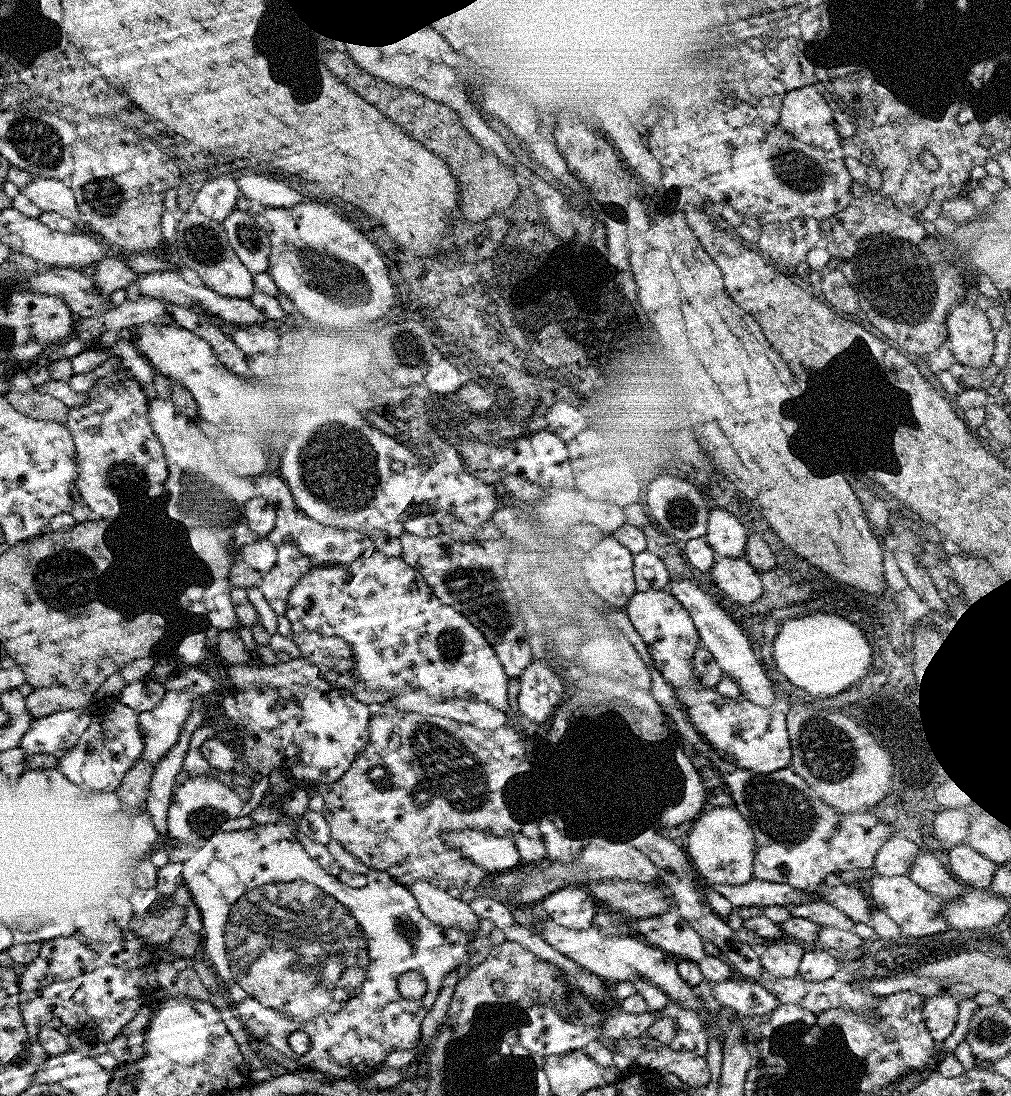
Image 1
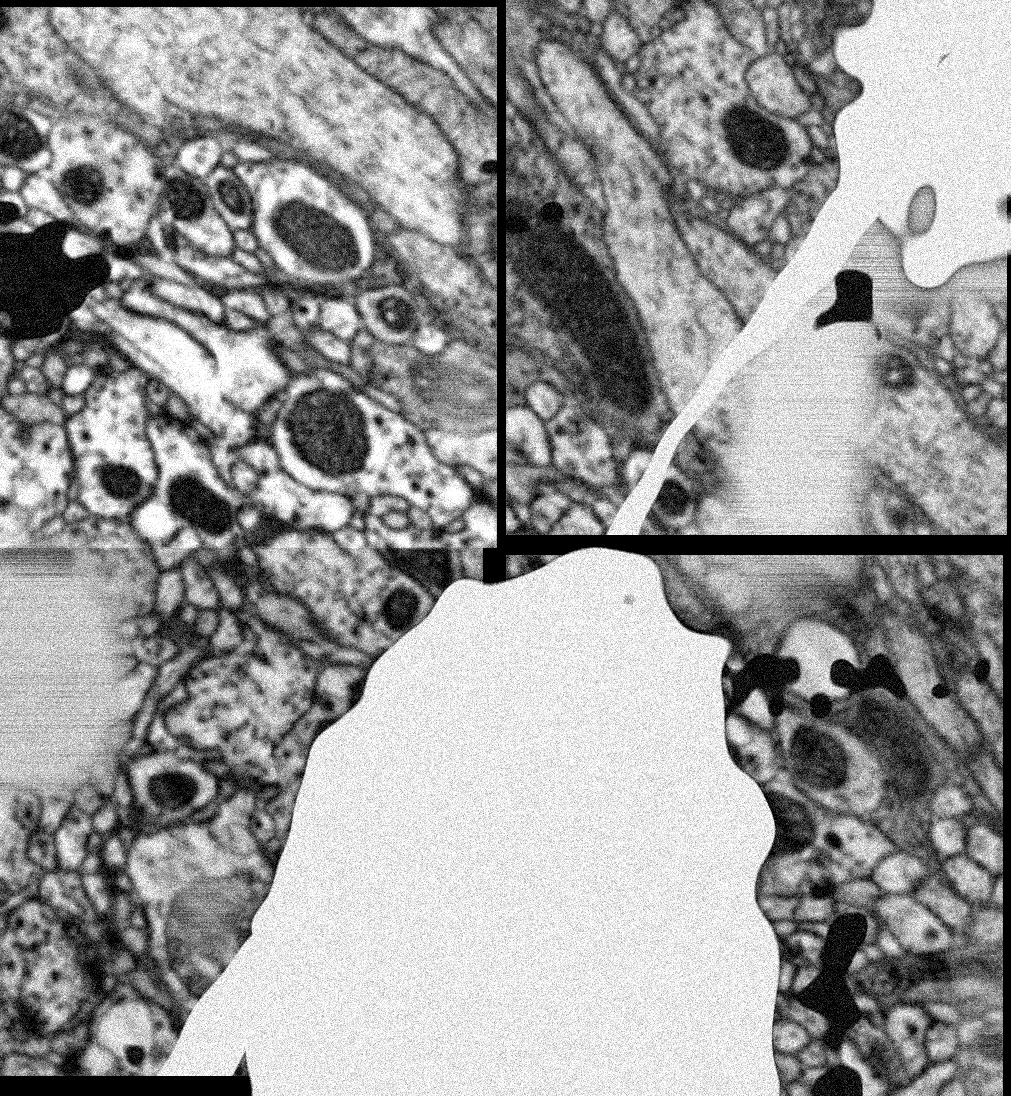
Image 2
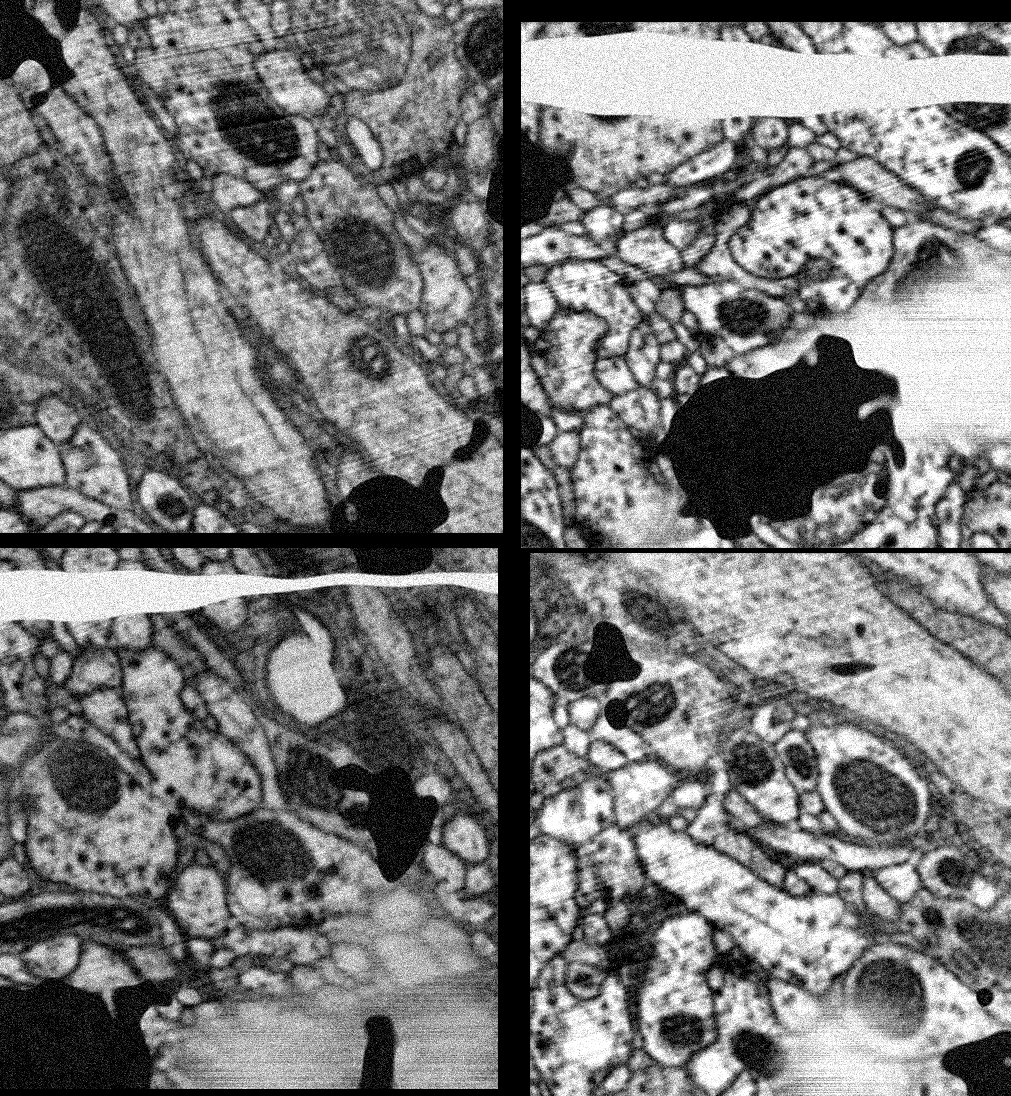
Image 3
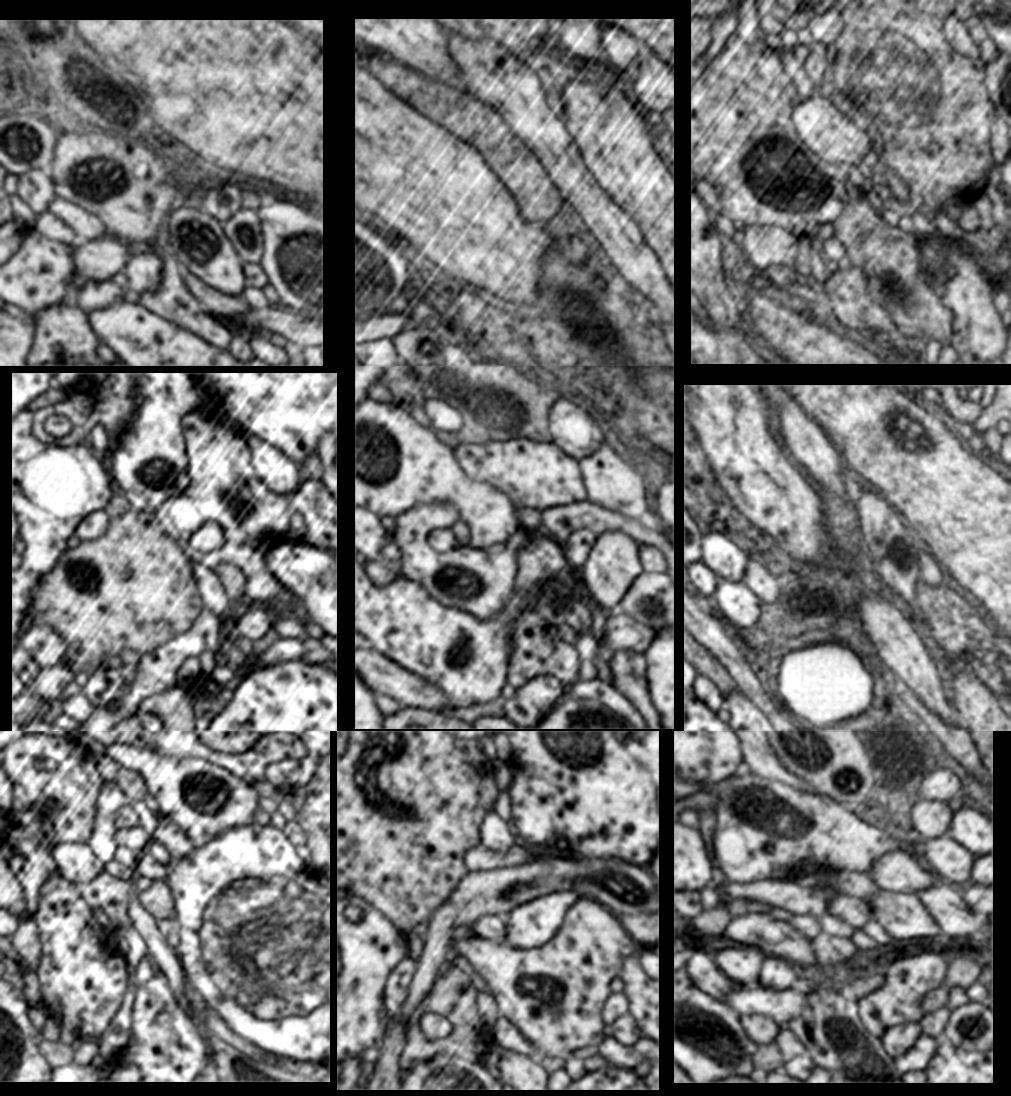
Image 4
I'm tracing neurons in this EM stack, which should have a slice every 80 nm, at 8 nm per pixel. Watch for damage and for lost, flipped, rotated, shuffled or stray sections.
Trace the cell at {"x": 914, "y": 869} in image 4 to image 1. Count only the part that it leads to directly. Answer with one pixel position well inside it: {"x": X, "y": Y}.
{"x": 895, "y": 858}

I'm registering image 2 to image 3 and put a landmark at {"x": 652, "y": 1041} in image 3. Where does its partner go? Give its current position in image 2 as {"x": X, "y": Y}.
{"x": 92, "y": 492}

